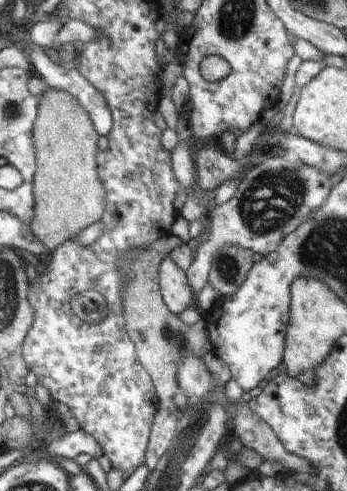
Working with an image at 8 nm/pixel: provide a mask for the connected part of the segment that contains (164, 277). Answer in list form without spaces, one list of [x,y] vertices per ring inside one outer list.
[[[167,256],[158,269],[158,284],[164,304],[174,314],[194,306],[194,293],[189,285],[186,271],[183,271]]]

